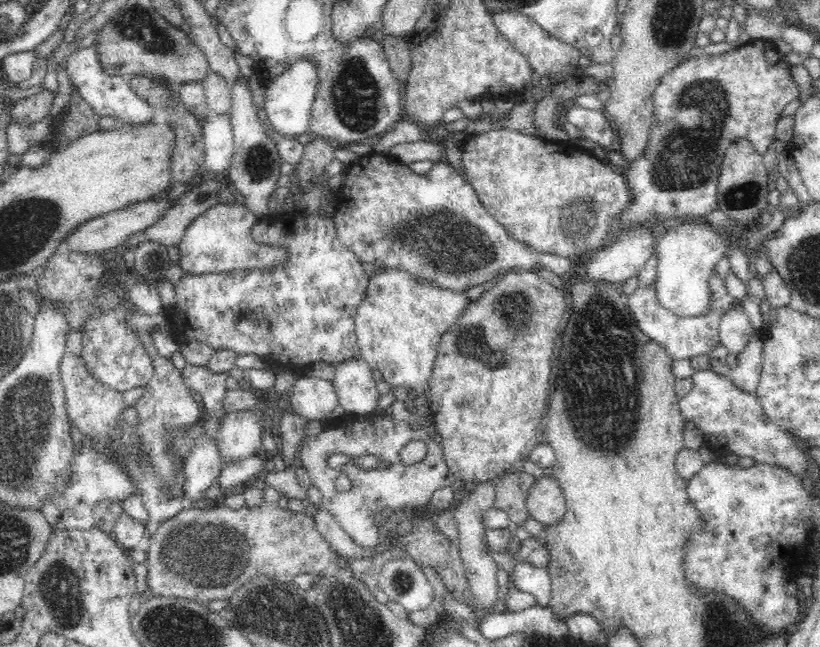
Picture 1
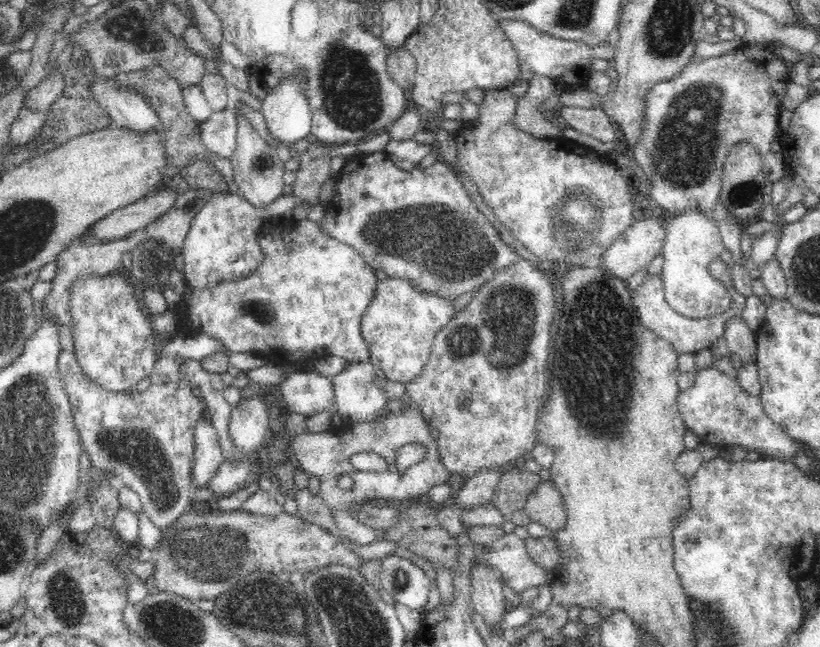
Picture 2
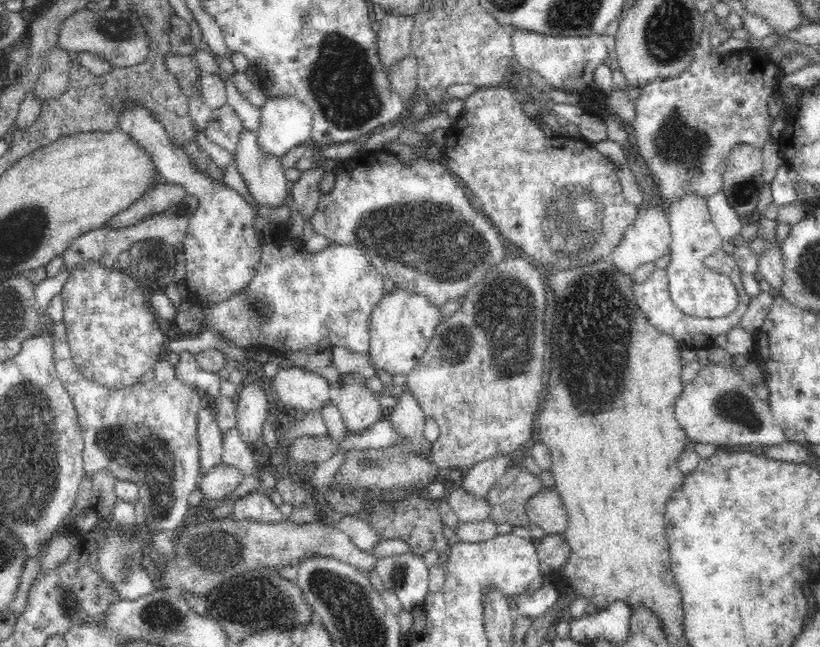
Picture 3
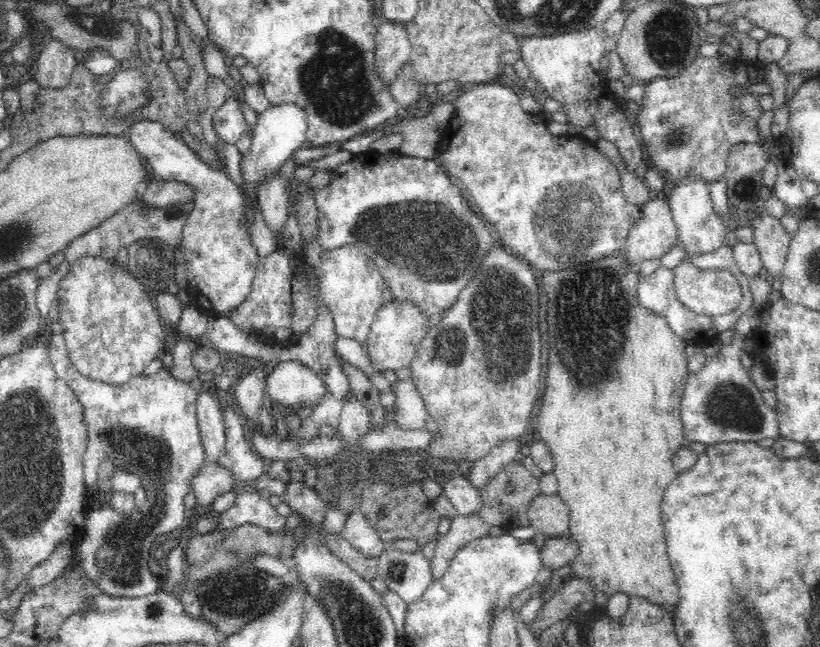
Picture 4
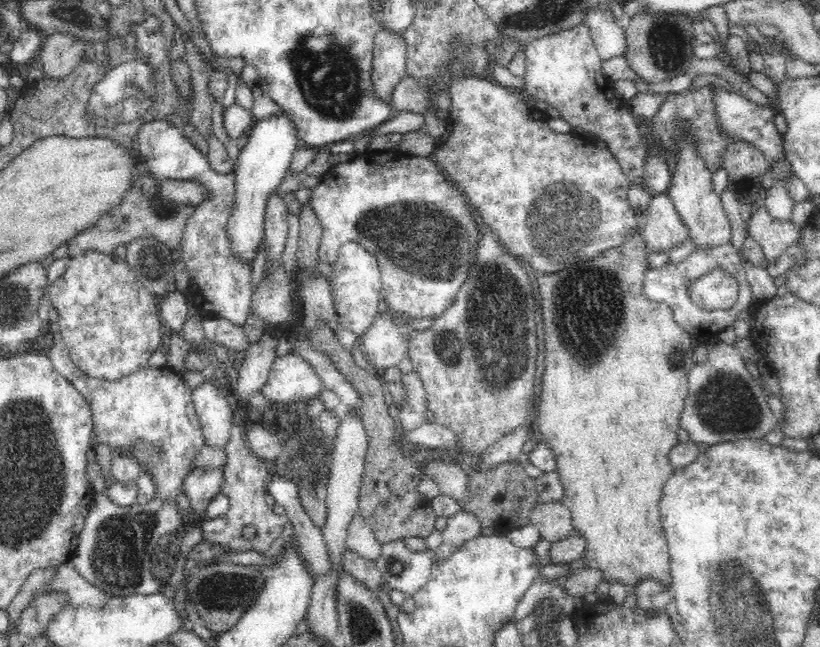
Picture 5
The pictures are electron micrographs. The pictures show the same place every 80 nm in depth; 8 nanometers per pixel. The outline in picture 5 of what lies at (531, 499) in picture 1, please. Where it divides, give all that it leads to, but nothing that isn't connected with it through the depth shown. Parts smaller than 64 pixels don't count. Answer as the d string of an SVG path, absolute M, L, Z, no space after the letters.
M538 501L530 511L529 519L539 530L540 536L551 543L566 538L573 529L571 511L560 501Z

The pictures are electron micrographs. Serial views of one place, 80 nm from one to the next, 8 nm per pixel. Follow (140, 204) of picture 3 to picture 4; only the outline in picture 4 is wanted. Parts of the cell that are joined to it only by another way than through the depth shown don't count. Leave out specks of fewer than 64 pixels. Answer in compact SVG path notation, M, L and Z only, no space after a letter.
M149 180L141 194L142 201L146 201L146 205L164 208L192 202L196 190L192 189L190 185L178 182Z

